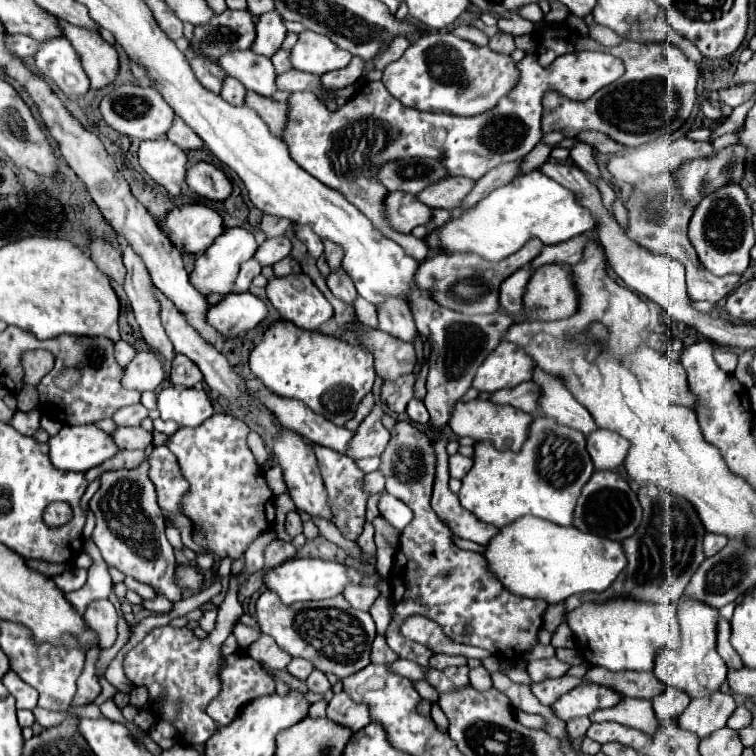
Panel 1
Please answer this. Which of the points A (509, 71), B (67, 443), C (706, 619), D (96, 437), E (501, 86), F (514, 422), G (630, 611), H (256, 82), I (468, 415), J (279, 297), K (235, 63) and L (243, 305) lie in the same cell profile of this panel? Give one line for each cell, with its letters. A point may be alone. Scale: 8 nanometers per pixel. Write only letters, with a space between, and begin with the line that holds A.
A E
B D
C
F I
G
H K
J
L

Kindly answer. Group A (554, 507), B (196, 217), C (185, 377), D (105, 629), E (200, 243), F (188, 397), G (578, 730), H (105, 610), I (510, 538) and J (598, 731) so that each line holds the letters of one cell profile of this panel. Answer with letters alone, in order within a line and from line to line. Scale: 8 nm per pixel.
A
B E
C
D H
F
G
I
J

